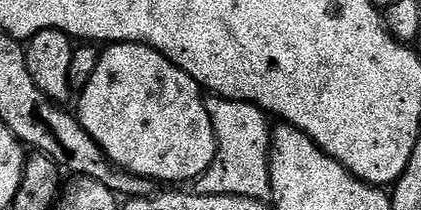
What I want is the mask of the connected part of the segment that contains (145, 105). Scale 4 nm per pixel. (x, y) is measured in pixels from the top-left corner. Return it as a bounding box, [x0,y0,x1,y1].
[75,44,217,186]

